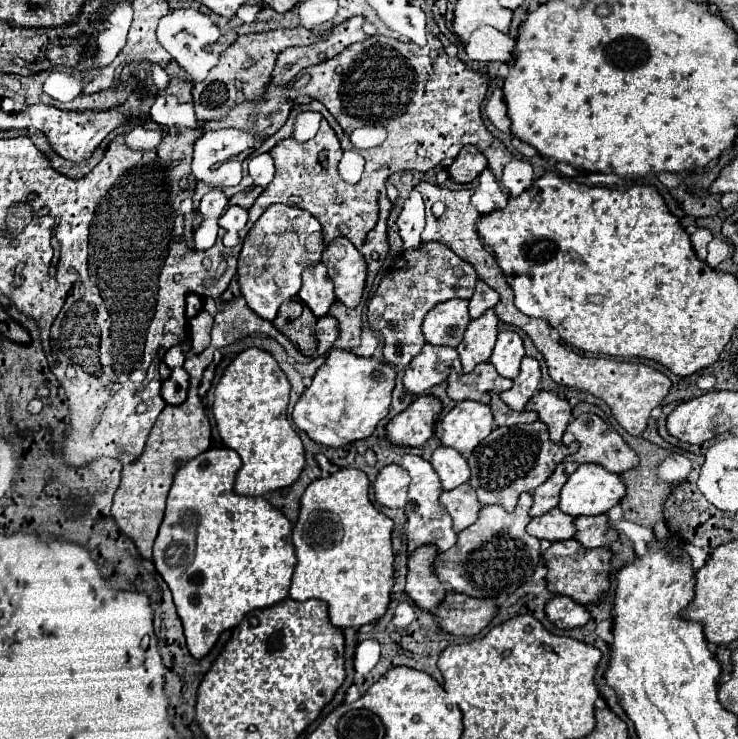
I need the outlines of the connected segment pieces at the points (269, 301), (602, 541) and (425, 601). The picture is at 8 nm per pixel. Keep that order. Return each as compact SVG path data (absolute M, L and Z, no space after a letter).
M282 204L270 206L246 236L238 258L238 284L248 306L260 318L272 322L280 304L298 294L302 270L318 264L322 250L322 226L312 214Z
M606 514L598 516L580 516L574 520L578 526L578 542L586 548L600 548L600 546L610 546L614 540L618 540L618 532L610 526Z
M420 546L408 558L408 580L406 594L422 610L434 610L446 596L446 586L434 572L434 558L438 556L436 546Z

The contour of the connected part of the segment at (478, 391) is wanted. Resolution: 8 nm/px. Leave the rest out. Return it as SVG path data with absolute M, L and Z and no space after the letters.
M490 362L478 364L470 374L456 374L448 376L448 396L456 402L460 400L478 400L488 404L490 394L500 394L510 390L512 380L502 378Z

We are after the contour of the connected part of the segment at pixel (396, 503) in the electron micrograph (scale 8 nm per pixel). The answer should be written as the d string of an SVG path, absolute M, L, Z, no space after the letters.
M398 464L384 466L374 482L376 500L388 508L404 508L408 500L410 476Z

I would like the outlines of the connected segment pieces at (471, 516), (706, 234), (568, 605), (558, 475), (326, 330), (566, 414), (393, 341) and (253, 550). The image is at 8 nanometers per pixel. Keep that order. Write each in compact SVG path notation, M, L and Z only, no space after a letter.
M462 484L450 492L444 492L440 496L440 502L448 508L452 520L454 520L454 530L462 532L470 524L478 520L478 514L482 510L482 504L476 498L476 492L470 484Z
M698 228L698 230L692 234L690 240L692 240L692 248L694 248L696 256L698 256L700 260L706 260L706 246L708 246L708 242L712 240L712 232L706 230L706 228Z
M554 596L546 604L546 614L556 628L564 628L564 630L580 628L590 620L590 612L568 596Z
M560 464L554 474L534 490L534 506L530 510L532 516L542 516L546 514L548 510L556 508L558 502L560 502L560 490L562 486L566 484L566 478L568 474L564 472L564 464Z
M322 316L316 322L316 340L318 340L318 348L316 352L320 356L328 354L332 350L334 340L338 338L338 320L334 316Z
M538 392L528 404L528 410L538 412L540 420L548 426L550 430L550 440L560 442L562 434L566 432L566 426L572 418L572 406L568 400L560 398L554 392Z
M434 242L422 244L418 250L402 252L392 268L382 278L374 298L368 304L370 328L384 336L384 358L386 362L406 368L414 356L426 344L422 334L424 316L440 302L452 298L470 300L474 294L474 284L478 276L474 268L462 262L450 248Z
M210 448L208 452L200 454L198 458L186 462L176 478L174 478L174 484L170 488L170 494L168 494L168 506L166 506L166 516L164 516L164 522L160 526L160 532L158 532L158 538L154 542L154 564L156 564L156 570L160 572L160 576L166 580L168 588L172 590L172 596L174 596L174 604L176 604L176 610L178 610L178 616L184 624L184 634L186 634L186 640L188 640L188 650L190 654L200 660L204 658L216 644L216 640L220 638L220 634L224 630L230 630L230 628L236 628L242 618L252 612L252 610L258 610L258 608L268 608L268 606L274 606L278 602L282 602L284 598L288 598L288 590L290 590L290 582L292 582L292 574L294 574L294 568L296 568L296 554L294 554L294 546L292 546L292 524L288 522L288 518L278 510L278 508L272 508L264 498L250 498L250 496L238 496L234 492L234 480L236 480L236 474L240 470L242 462L240 462L240 456L230 450L230 448Z

